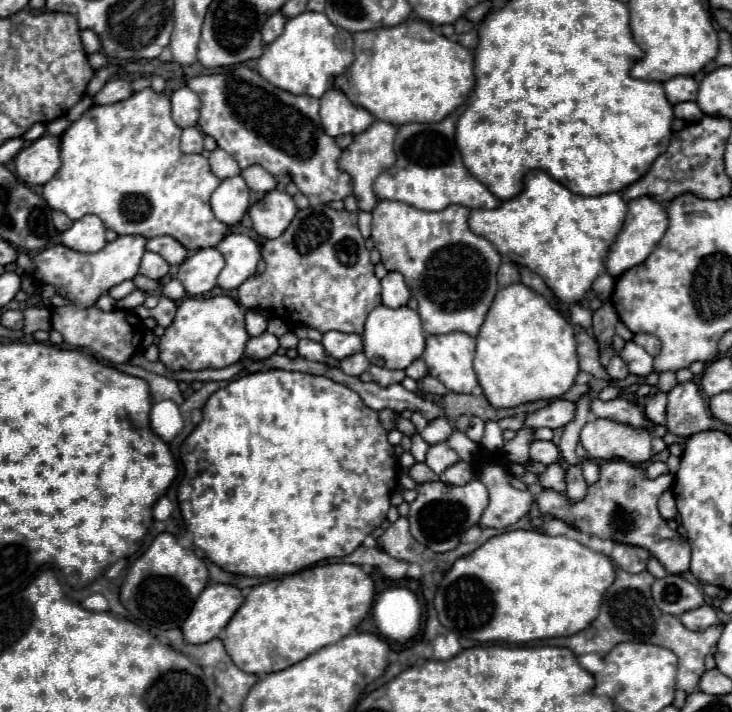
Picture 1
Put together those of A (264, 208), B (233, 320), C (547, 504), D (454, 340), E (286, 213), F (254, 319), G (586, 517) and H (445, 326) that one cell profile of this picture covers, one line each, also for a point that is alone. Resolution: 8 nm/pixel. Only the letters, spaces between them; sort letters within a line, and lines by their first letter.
A E
B
C G
D
F
H

